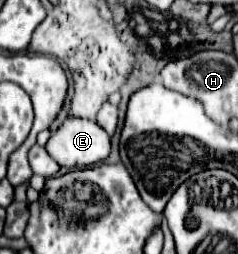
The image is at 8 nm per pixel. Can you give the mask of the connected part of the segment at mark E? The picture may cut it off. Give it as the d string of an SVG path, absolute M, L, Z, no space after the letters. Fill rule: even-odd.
M69 117L57 133L51 135L47 151L61 167L85 169L109 157L111 137L97 121Z

